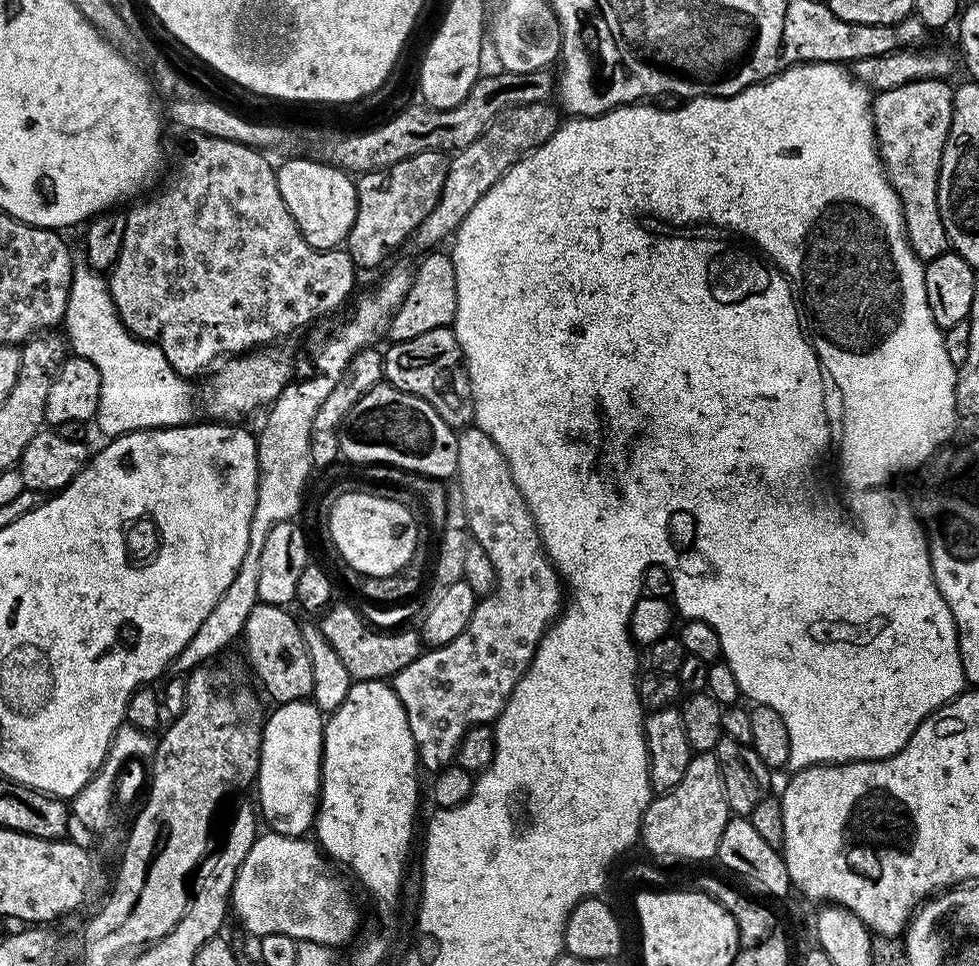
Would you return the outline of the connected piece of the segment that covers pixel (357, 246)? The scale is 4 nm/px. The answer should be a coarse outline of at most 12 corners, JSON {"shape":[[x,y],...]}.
{"shape":[[414,154],[356,180],[346,241],[376,268],[434,210],[449,157]]}

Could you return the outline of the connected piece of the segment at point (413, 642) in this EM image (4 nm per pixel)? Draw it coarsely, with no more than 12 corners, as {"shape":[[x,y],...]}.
{"shape":[[333,603],[318,627],[353,681],[388,680],[420,657],[415,627],[387,636]]}

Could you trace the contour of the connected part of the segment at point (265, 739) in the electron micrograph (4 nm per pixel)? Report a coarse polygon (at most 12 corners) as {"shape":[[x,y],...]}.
{"shape":[[308,700],[278,704],[262,733],[271,831],[316,823],[324,721]]}

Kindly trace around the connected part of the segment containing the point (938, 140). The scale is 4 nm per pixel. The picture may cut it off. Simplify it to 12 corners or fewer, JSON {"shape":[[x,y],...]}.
{"shape":[[948,80],[870,104],[880,162],[922,262],[950,248],[938,210]]}

